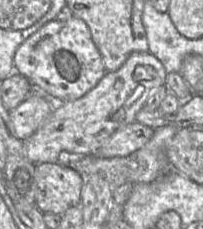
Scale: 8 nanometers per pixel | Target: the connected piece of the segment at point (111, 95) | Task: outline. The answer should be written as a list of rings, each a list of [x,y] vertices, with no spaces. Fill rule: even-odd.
[[[133,52],[132,54],[129,55],[125,63],[118,70],[112,72],[106,72],[105,75],[101,78],[101,80],[97,83],[97,85],[94,88],[92,88],[89,92],[87,92],[85,95],[75,100],[69,100],[57,103],[53,108],[51,114],[49,115],[49,117],[40,125],[40,127],[29,138],[22,141],[26,156],[28,157],[29,161],[31,161],[33,164],[36,165],[46,162],[57,162],[62,152],[68,152],[72,154],[90,154],[91,152],[98,149],[103,143],[105,143],[112,136],[112,134],[115,133],[119,128],[136,120],[136,114],[143,107],[150,92],[155,90],[159,86],[164,85],[166,76],[167,72],[163,64],[160,62],[160,60],[157,57],[155,57],[149,52]],[[138,65],[152,66],[153,69],[155,70],[155,76],[150,80],[135,80],[133,74],[136,66]]]

